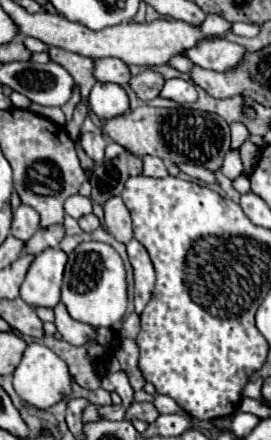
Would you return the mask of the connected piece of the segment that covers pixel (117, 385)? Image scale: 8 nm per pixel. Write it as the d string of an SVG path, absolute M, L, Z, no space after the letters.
M119 371L119 373L109 373L107 379L101 381L101 387L107 389L107 391L119 393L119 397L123 399L123 403L127 403L127 405L133 401L133 389L131 389L129 379L127 379L127 375L125 375L123 371Z

